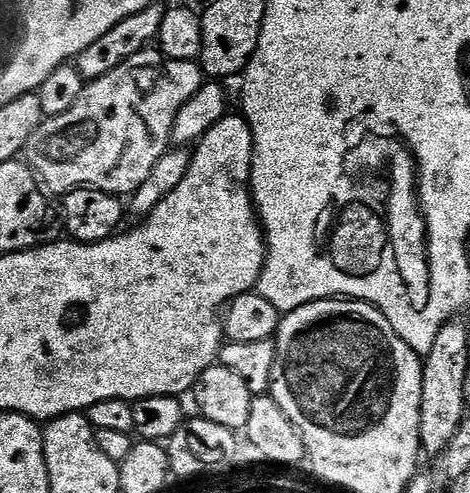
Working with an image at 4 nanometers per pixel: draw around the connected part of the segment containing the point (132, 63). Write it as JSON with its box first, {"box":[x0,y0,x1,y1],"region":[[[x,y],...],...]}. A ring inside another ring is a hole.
{"box":[34,50,202,194],"region":[[[160,50],[150,51],[140,51],[126,58],[117,69],[111,70],[104,77],[85,83],[84,93],[70,106],[70,110],[47,117],[36,131],[34,168],[46,188],[48,183],[49,193],[63,194],[76,188],[97,188],[113,194],[131,194],[140,189],[146,178],[150,178],[150,170],[154,170],[154,166],[173,143],[172,128],[175,126],[176,115],[202,85],[202,68],[199,63],[172,60]]]}

